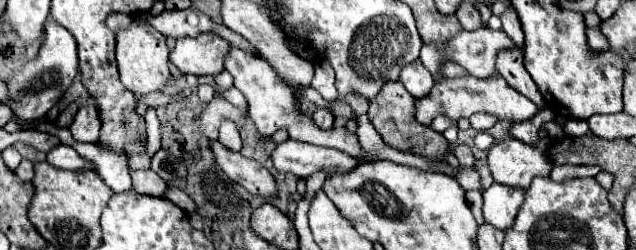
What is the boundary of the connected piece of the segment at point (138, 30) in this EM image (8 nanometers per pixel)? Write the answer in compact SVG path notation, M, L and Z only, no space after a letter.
M132 23L128 29L116 33L116 61L120 71L120 81L126 89L130 89L136 97L148 95L152 91L164 93L170 75L170 61L168 61L168 47L166 37L152 27Z

